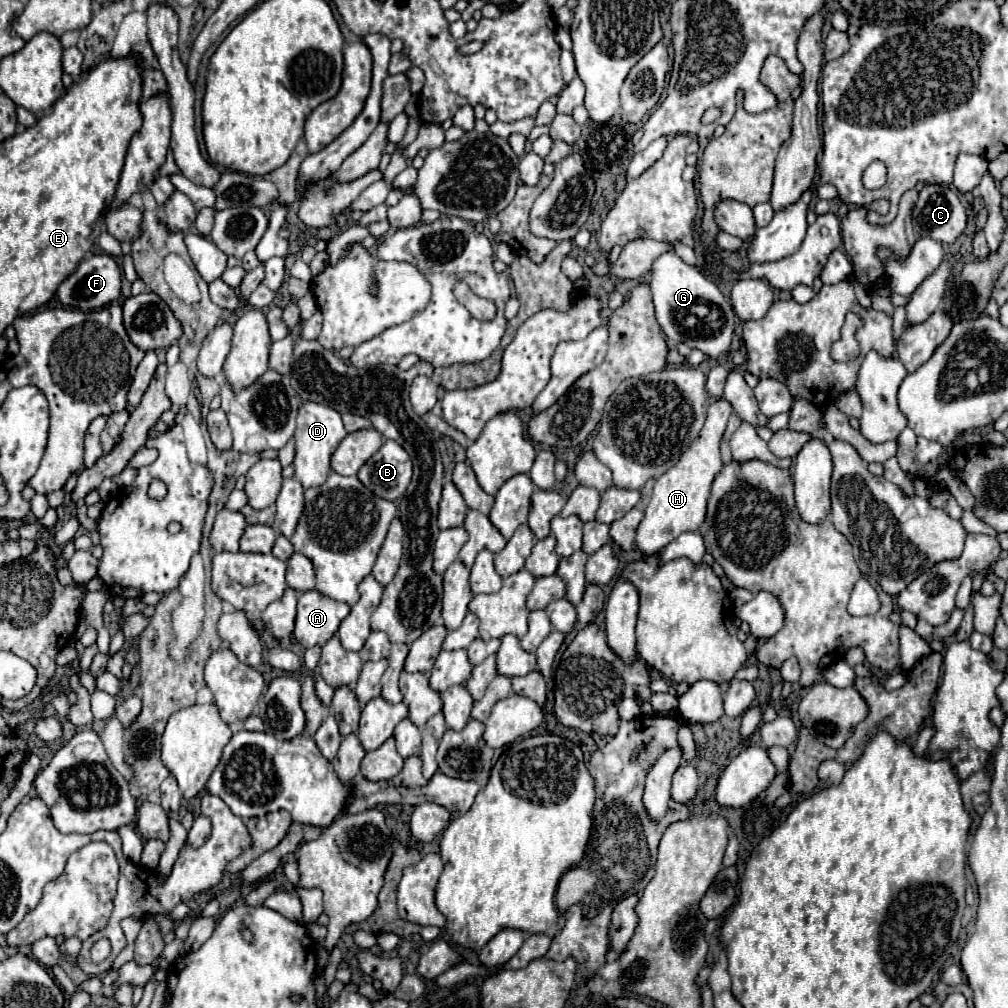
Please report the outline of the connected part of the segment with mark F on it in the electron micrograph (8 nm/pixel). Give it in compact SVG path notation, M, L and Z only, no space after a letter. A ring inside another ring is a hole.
M105 253L93 255L85 261L81 261L79 267L75 269L75 273L71 273L57 289L57 297L61 299L61 303L65 307L73 307L73 309L79 309L83 313L105 307L107 303L117 299L119 293L121 293L121 269L115 263L115 259L111 255L105 255Z

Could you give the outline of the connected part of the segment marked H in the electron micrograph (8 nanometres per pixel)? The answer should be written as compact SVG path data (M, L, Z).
M719 399L709 405L707 409L707 421L699 433L699 437L689 445L689 449L681 455L679 463L671 467L667 473L663 473L653 487L651 501L645 509L645 517L637 527L637 539L635 545L643 555L655 555L665 545L669 545L675 537L679 537L685 531L697 531L701 523L705 521L707 511L707 499L709 489L713 483L713 477L723 469L723 461L719 455L719 443L727 425L729 415L733 413L731 403L725 399Z

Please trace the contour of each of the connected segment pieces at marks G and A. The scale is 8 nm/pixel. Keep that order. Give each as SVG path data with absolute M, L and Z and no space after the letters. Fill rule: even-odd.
M673 251L663 253L655 259L655 275L649 287L657 323L671 341L685 343L691 349L701 349L707 357L713 359L729 349L735 329L735 311L719 287L703 277L697 267L683 263L683 259Z
M303 591L297 601L297 619L293 637L303 647L325 645L349 615L349 605L339 603L319 591Z

